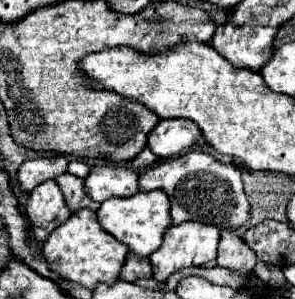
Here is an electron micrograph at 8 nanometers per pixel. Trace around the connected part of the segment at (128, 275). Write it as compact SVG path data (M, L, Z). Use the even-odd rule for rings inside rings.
M127 253L127 259L125 259L125 265L119 273L119 277L123 281L137 281L141 277L151 277L153 271L151 271L151 263L147 257L139 257L135 253Z

